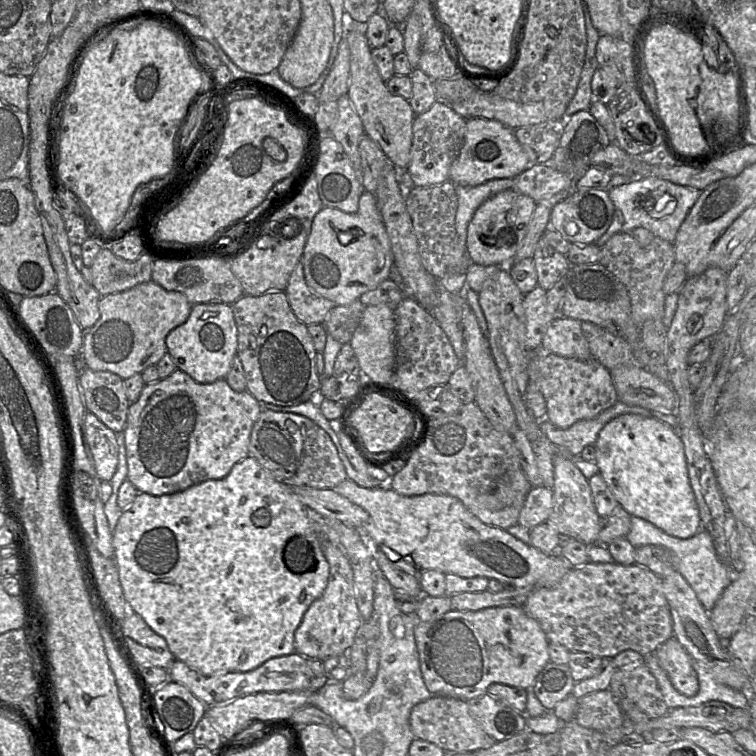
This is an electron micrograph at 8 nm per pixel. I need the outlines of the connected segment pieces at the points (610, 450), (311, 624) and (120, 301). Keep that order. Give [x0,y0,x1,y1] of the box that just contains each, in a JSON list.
[[594,413,699,539],[294,534,362,660],[82,281,192,380]]

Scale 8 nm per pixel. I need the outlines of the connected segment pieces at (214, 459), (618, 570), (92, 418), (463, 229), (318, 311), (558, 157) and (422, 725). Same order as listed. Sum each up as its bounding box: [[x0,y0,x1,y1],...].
[[124,369,261,496],[521,562,673,658],[84,411,119,481],[455,178,513,245],[285,261,336,325],[543,110,610,189],[409,695,496,753]]

